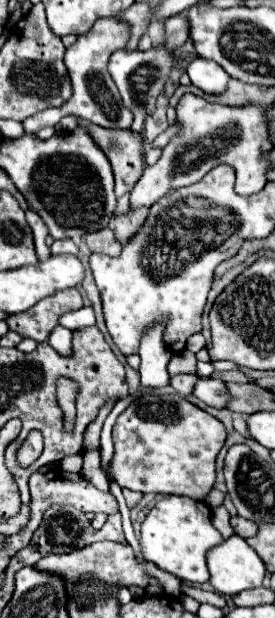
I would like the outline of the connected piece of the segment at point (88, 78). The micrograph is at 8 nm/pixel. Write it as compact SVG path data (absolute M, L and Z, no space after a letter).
M115 16L99 18L89 32L81 34L77 38L77 42L67 48L65 66L69 70L69 78L73 84L73 96L65 106L61 106L55 112L55 118L53 118L53 114L47 116L47 112L45 112L45 118L41 118L41 120L45 120L45 126L55 126L53 122L59 122L63 116L71 116L71 114L85 118L103 128L129 128L131 126L133 114L121 104L119 90L107 70L107 62L109 62L111 54L117 48L123 48L127 44L129 34L131 34L131 26L125 20L119 20Z

